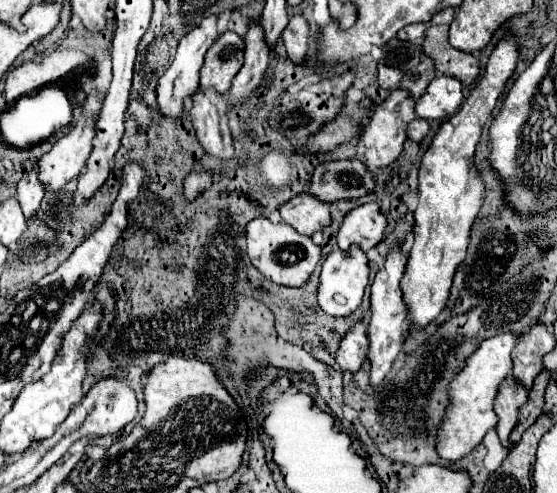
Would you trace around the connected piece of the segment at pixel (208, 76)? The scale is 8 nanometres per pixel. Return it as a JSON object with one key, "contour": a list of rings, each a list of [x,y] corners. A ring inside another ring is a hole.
{"contour":[[[226,30],[216,44],[206,54],[204,66],[200,70],[200,86],[202,88],[216,88],[218,92],[228,92],[232,86],[232,78],[244,64],[244,40]]]}

